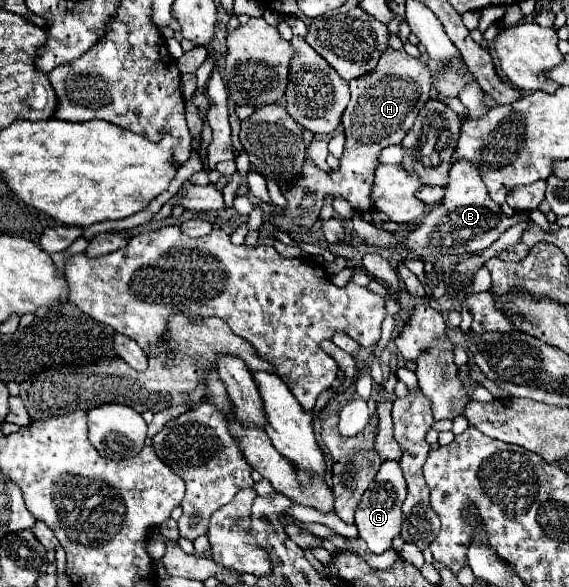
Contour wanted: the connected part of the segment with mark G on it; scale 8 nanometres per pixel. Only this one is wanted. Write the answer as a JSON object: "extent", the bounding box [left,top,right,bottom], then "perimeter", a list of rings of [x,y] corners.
{"extent":[355,461,407,553],"perimeter":[[[385,461],[375,475],[375,479],[369,483],[369,489],[363,493],[363,499],[355,513],[355,525],[359,529],[359,537],[369,545],[373,553],[383,553],[391,547],[393,537],[401,531],[401,505],[407,497],[407,483],[403,477],[403,471],[397,461]]]}

